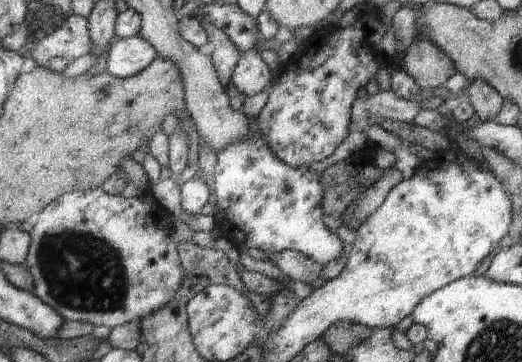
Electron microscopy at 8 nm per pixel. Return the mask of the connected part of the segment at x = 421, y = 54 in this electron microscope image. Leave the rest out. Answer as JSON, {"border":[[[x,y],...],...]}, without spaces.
{"border":[[[416,38],[406,51],[403,62],[405,70],[421,88],[439,88],[457,73],[456,63],[435,42]]]}

